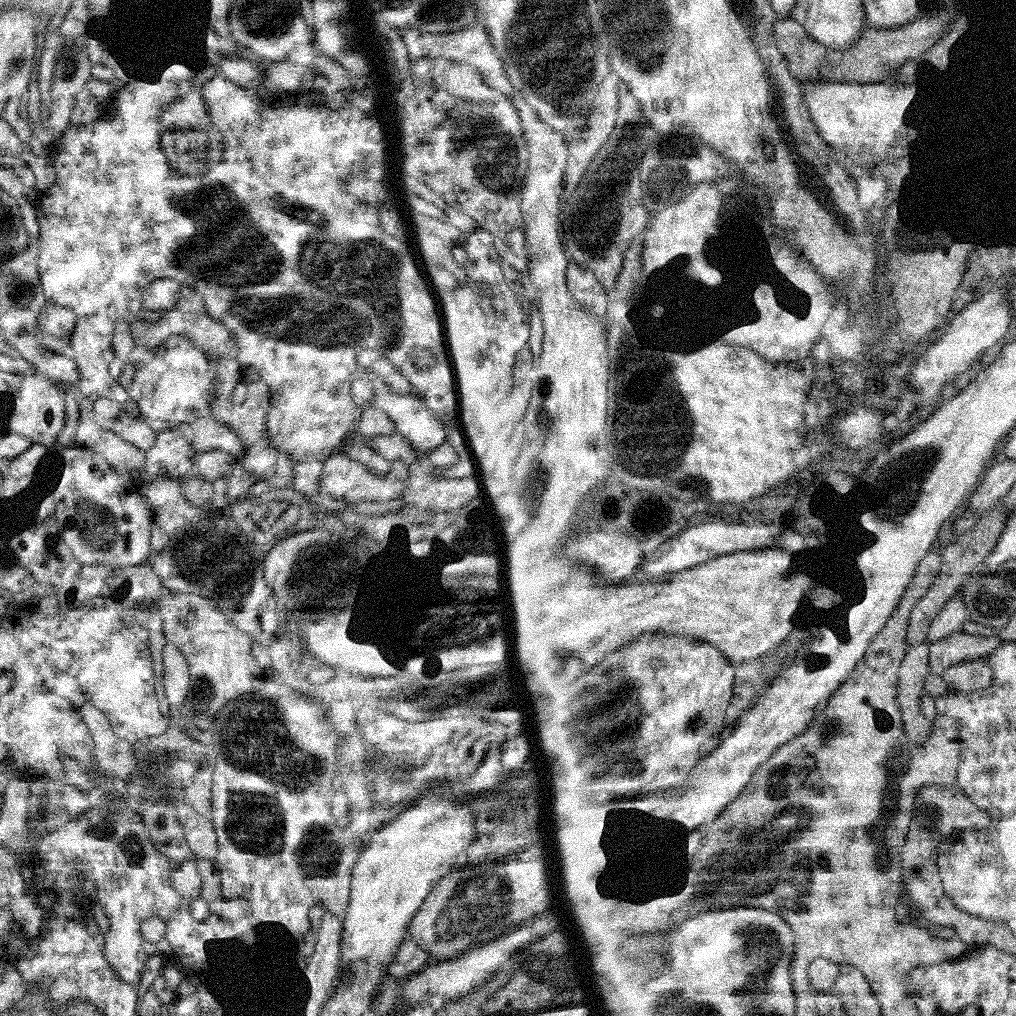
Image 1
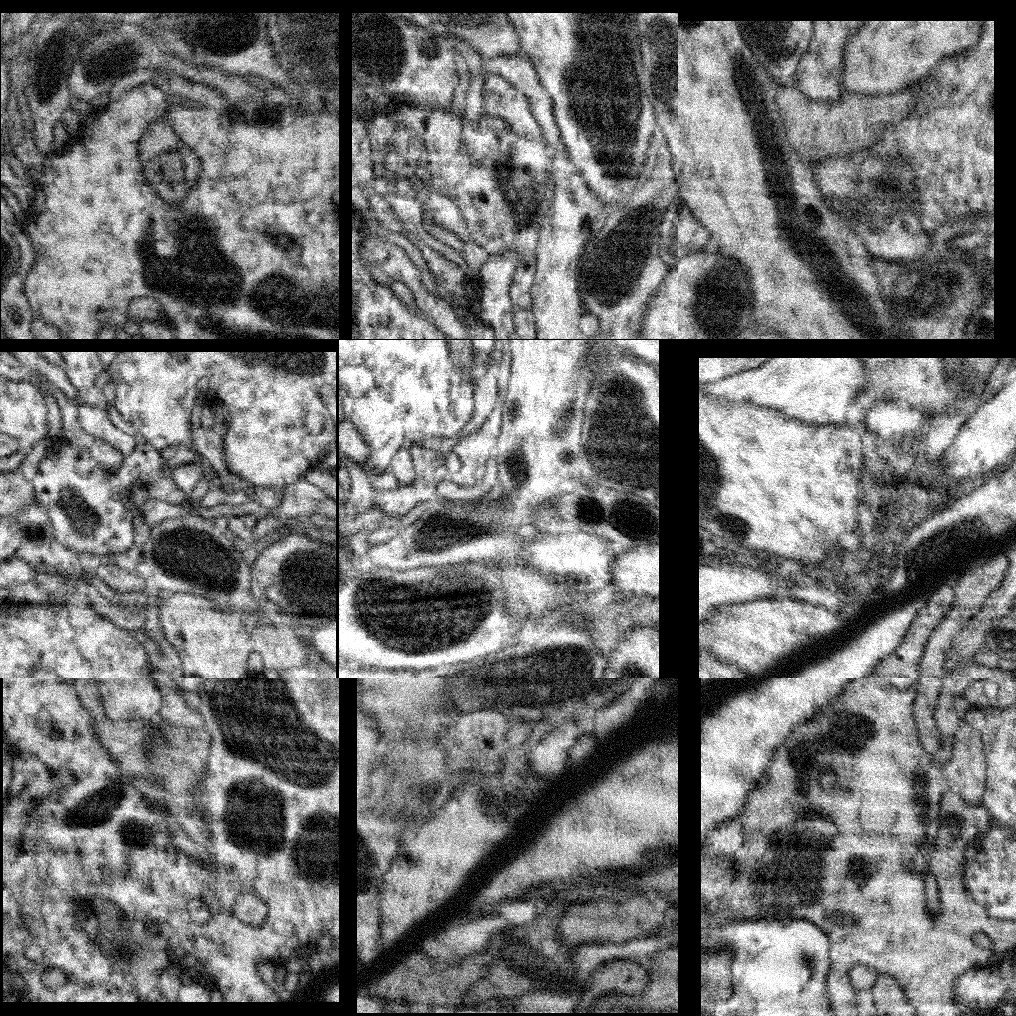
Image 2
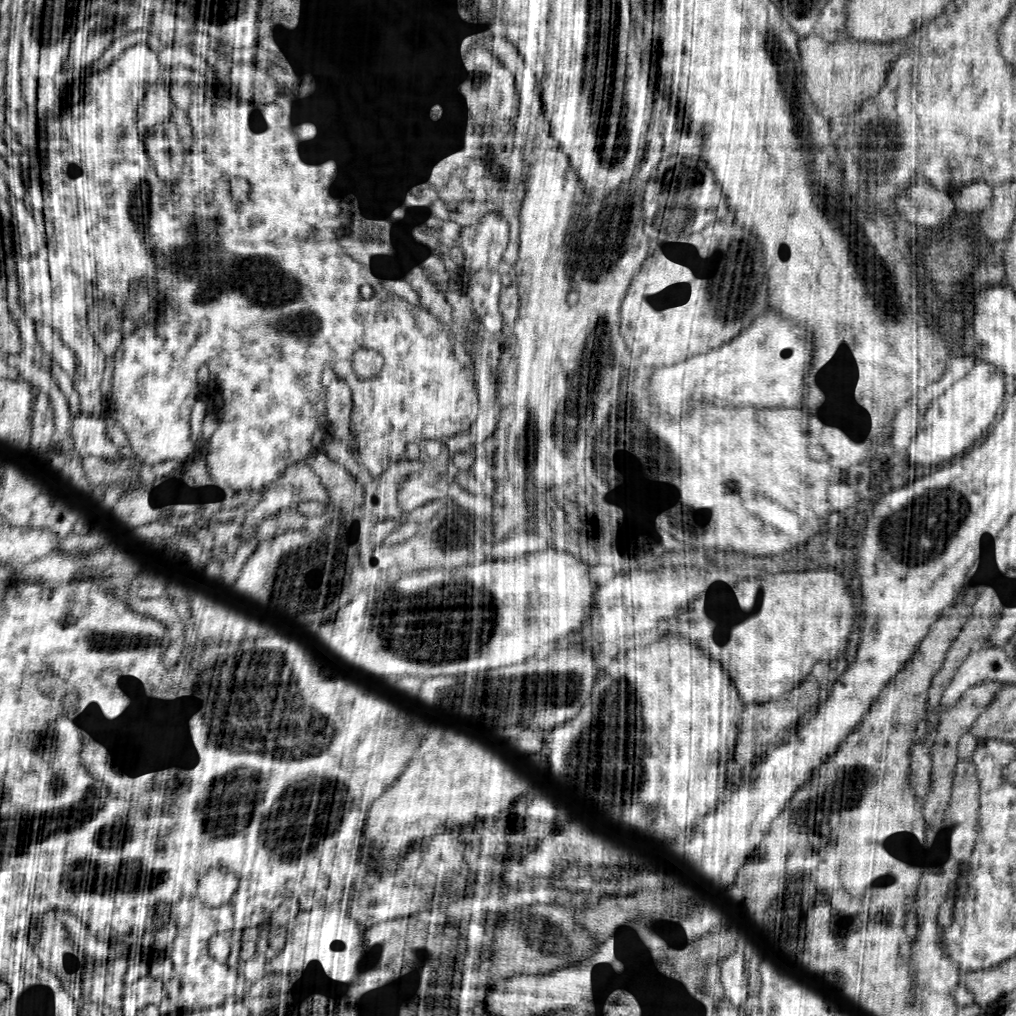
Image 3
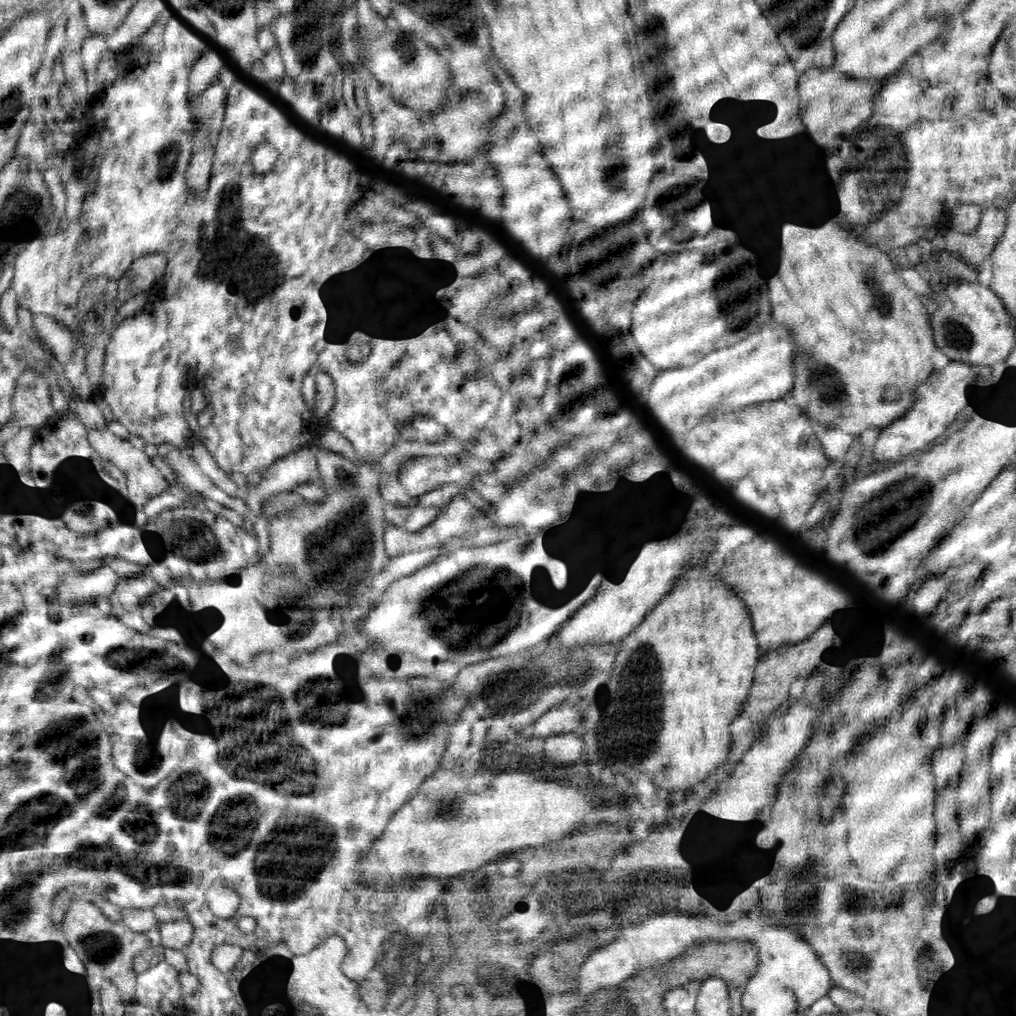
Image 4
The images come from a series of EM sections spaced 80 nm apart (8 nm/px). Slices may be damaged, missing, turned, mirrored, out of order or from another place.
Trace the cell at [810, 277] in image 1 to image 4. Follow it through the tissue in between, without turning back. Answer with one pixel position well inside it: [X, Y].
[759, 369]

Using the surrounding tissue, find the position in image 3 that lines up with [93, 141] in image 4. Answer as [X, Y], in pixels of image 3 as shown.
[51, 173]

